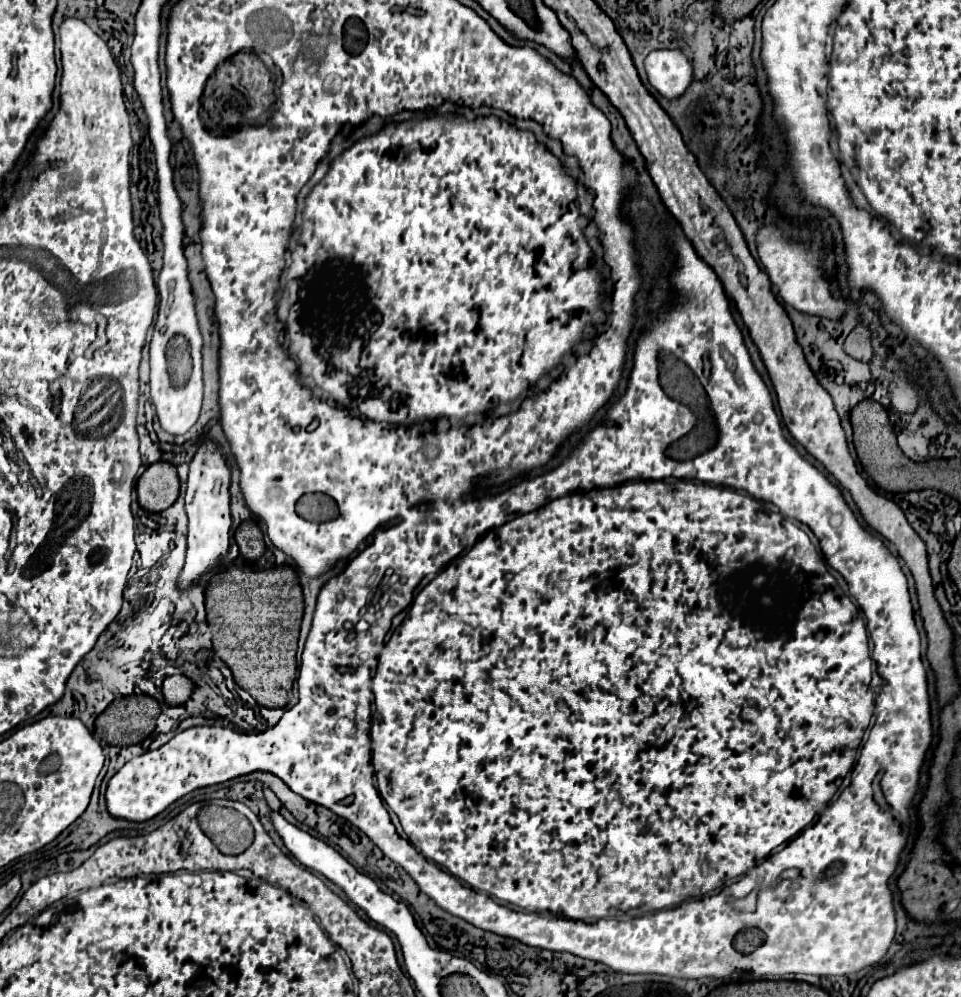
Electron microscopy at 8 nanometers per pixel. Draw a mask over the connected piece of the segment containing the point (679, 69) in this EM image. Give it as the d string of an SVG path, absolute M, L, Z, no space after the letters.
M654 50L646 58L650 84L668 100L680 98L692 84L692 62L680 50Z

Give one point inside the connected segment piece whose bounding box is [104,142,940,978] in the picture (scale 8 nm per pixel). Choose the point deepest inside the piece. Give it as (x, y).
(599, 694)

